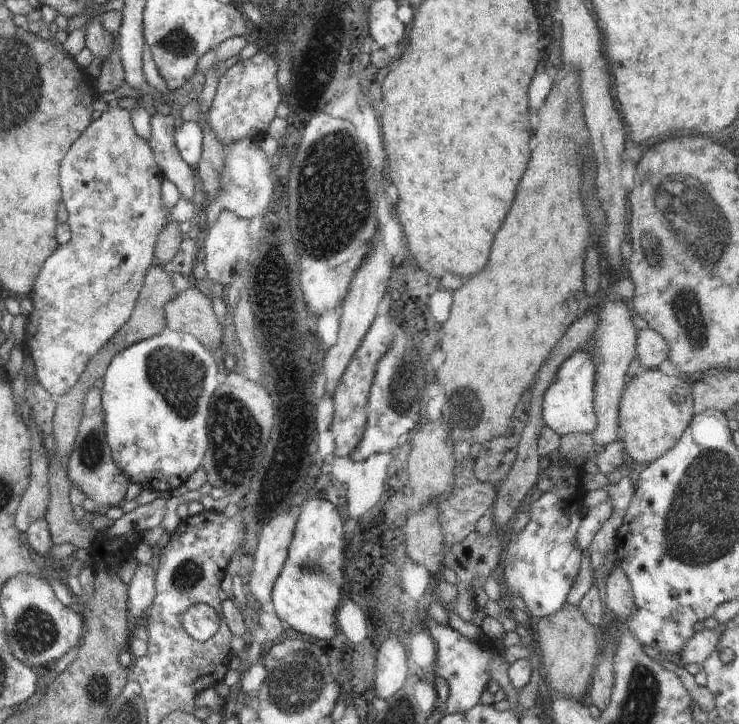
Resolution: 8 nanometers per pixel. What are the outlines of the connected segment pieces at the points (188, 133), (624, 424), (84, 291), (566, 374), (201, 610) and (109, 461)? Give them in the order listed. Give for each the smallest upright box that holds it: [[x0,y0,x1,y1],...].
[[174,121,203,168],[618,368,695,465],[24,101,170,399],[542,350,597,437],[180,602,220,642],[66,389,131,510]]

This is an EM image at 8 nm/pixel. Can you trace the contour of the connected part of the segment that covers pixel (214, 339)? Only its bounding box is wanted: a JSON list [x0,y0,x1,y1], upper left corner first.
[164,286,222,353]

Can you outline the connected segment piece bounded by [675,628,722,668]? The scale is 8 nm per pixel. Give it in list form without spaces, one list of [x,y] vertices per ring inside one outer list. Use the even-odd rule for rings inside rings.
[[[705,628],[701,632],[697,632],[690,640],[686,640],[686,646],[682,648],[680,658],[675,660],[677,664],[686,667],[687,664],[699,664],[700,666],[706,659],[710,658],[710,654],[716,651],[716,646],[722,638],[722,632],[712,628]]]

